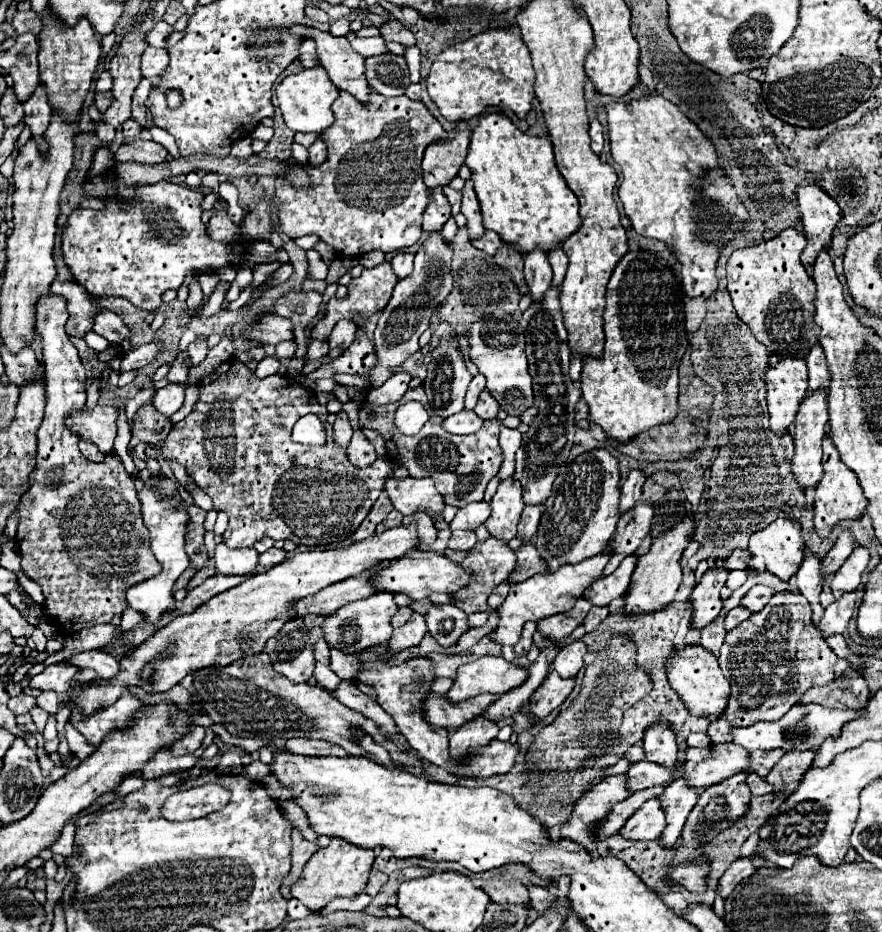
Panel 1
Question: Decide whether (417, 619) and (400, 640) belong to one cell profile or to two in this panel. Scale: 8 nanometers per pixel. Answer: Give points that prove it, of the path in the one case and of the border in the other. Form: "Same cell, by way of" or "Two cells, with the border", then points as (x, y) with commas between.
Same cell, by way of (417, 637)

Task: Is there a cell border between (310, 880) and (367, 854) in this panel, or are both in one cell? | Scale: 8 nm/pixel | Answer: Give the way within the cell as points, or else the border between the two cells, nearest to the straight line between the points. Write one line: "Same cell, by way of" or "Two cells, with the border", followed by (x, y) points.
Same cell, by way of (315, 877), (334, 871), (353, 854)

